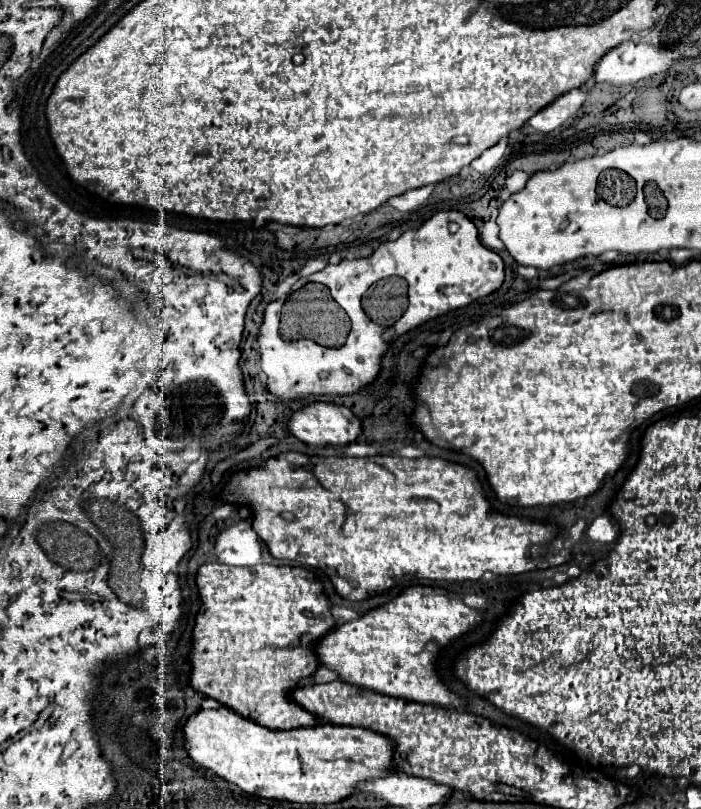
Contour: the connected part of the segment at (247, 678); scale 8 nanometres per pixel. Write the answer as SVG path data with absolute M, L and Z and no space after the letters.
M203 564L195 574L195 582L201 606L195 616L191 650L187 654L191 664L191 688L271 730L291 730L317 724L313 714L287 698L287 692L293 690L301 678L311 676L317 666L315 654L311 652L313 640L335 626L333 616L329 614L331 604L327 602L315 574L297 566L257 564L255 568L237 568L227 564Z

